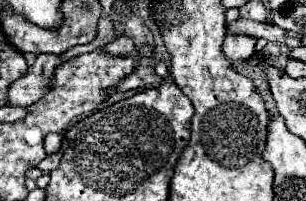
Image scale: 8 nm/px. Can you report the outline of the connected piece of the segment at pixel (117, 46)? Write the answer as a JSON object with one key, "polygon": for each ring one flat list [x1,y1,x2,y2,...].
{"polygon":[[118,35,112,43,108,43,104,47,108,53,114,53,114,55,130,55,134,51,134,39,128,37,128,35]]}

